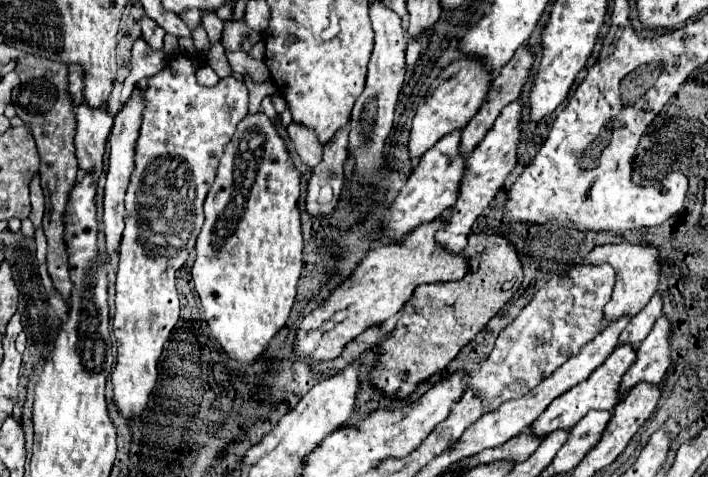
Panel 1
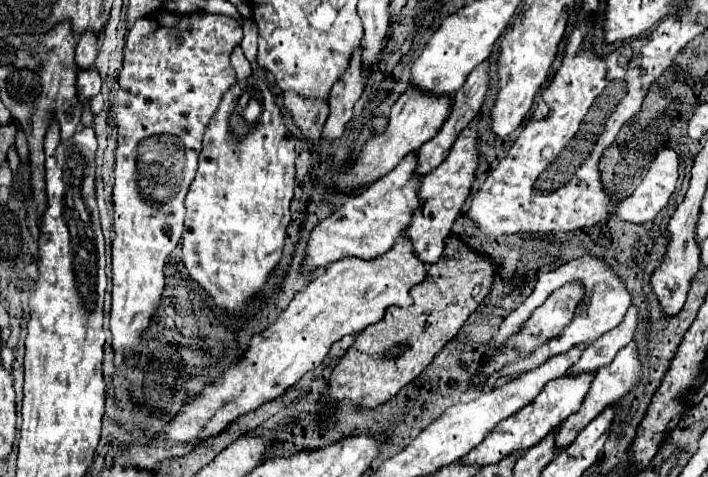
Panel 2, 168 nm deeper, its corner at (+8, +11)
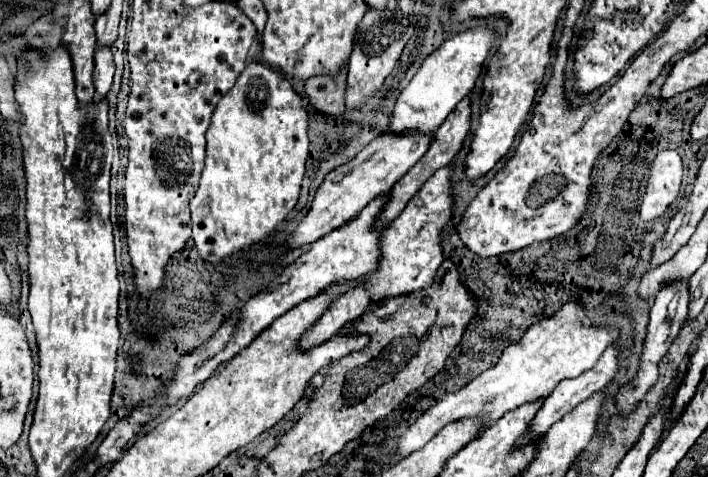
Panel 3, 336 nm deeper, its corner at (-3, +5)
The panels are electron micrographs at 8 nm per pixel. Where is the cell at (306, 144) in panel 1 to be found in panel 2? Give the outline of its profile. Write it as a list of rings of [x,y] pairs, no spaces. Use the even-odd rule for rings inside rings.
[[[291,89],[283,93],[283,101],[285,107],[291,111],[293,121],[301,127],[301,133],[309,139],[319,139],[329,117],[329,103],[325,99],[301,97]]]

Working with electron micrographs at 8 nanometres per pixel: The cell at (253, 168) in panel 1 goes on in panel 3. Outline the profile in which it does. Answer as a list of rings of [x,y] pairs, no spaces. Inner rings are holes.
[[[260,61],[246,65],[236,85],[218,101],[206,133],[206,167],[200,187],[190,201],[192,239],[202,261],[218,265],[246,247],[262,243],[288,217],[298,203],[298,193],[308,159],[308,113],[284,75]]]

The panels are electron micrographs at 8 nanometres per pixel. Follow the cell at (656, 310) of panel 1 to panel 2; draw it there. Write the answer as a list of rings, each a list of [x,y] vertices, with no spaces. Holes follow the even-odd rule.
[[[631,307],[625,319],[615,329],[601,335],[593,345],[589,345],[583,351],[581,359],[567,371],[567,375],[575,377],[579,373],[593,373],[599,367],[609,365],[615,359],[615,355],[619,353],[619,349],[623,349],[633,339],[635,329],[637,329],[637,309]]]

